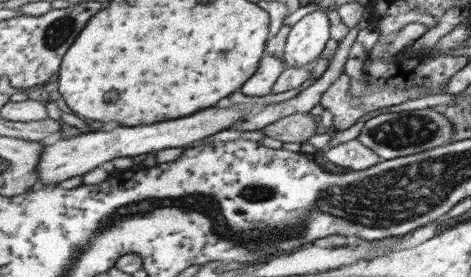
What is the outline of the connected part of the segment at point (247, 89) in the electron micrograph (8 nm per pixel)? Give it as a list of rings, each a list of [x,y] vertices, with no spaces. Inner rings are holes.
[[[263,55],[253,73],[239,88],[242,95],[261,97],[269,95],[271,86],[284,68],[283,62],[272,55]]]

